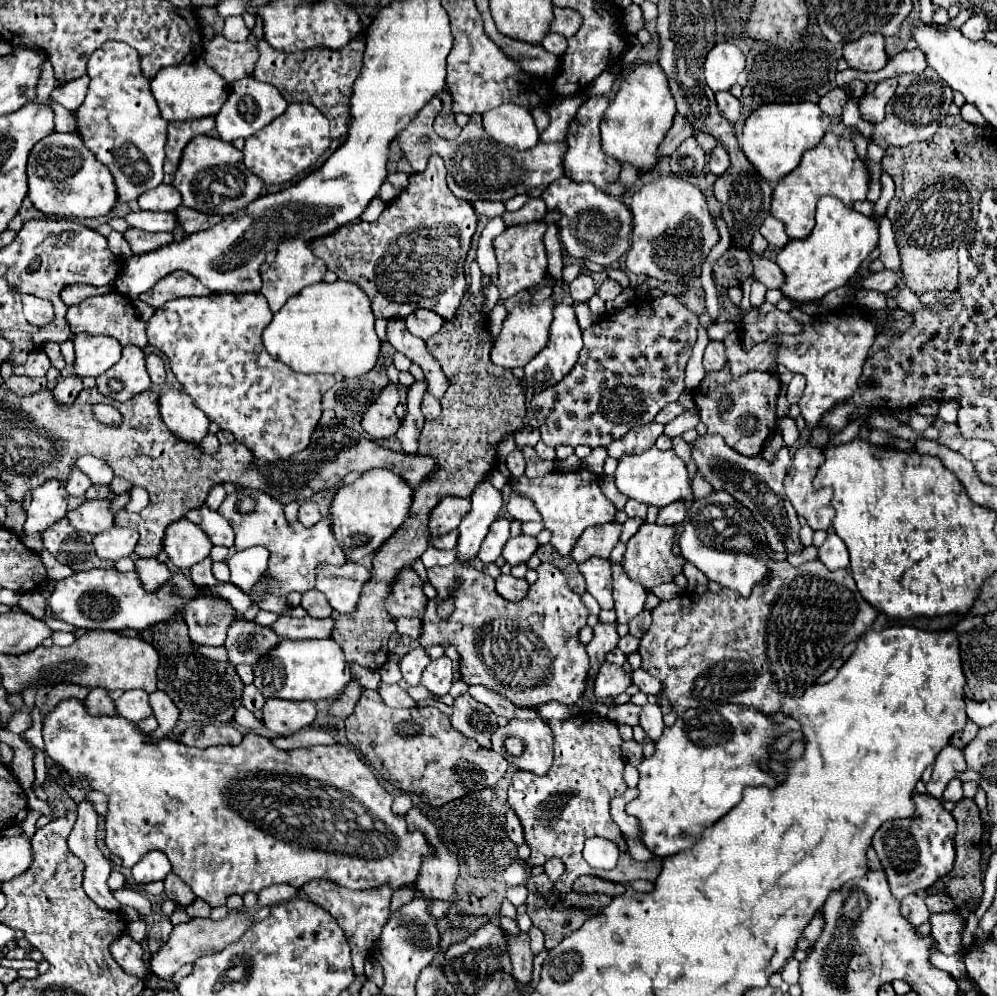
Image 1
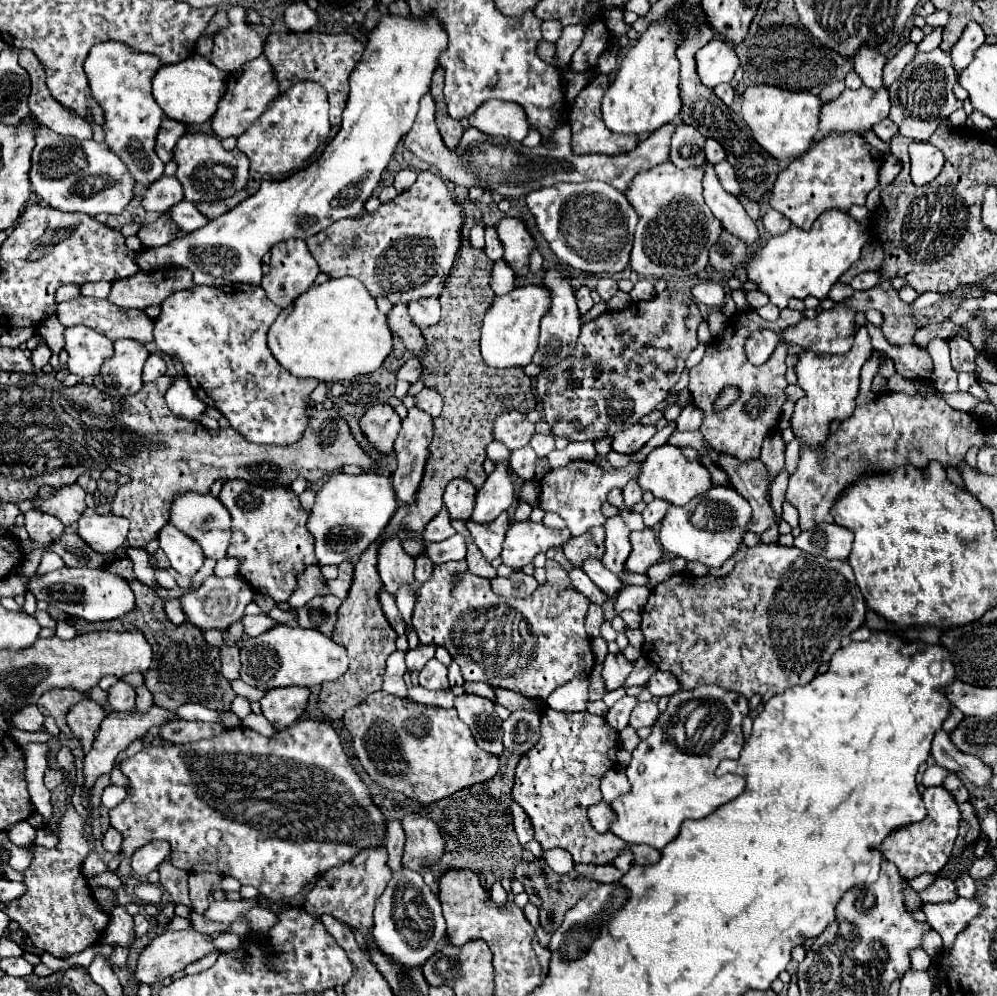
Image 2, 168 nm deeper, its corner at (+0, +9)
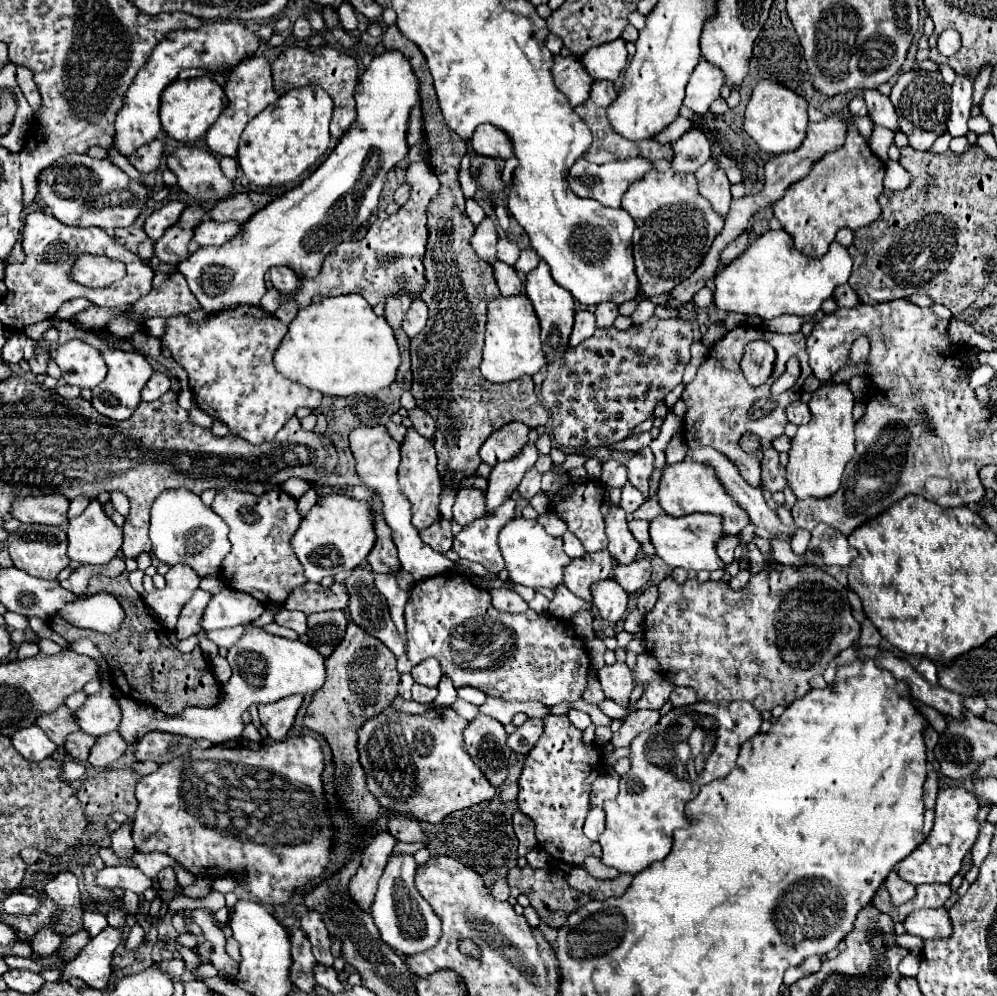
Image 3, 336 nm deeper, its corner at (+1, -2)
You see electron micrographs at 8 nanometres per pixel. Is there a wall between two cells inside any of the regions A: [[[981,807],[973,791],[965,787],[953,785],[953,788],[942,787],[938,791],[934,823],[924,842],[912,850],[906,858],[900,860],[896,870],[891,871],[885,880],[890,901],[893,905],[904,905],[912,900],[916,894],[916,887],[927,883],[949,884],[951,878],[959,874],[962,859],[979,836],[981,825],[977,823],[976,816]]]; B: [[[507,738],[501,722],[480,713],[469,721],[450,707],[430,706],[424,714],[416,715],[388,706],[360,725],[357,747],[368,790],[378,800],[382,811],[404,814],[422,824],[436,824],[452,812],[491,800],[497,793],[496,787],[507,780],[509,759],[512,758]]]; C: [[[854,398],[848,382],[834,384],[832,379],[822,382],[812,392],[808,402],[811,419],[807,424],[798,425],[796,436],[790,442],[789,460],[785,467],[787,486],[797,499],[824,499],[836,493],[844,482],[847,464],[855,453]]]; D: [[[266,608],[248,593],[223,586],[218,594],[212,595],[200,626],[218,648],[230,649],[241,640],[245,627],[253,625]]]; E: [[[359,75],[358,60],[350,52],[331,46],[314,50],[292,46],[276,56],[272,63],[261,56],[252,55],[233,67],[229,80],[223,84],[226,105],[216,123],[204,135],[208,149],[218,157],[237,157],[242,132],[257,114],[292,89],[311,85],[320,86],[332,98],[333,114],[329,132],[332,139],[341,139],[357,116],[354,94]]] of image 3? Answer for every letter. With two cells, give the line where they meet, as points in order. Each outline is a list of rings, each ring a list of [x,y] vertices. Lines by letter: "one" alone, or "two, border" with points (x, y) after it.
A: two, border (896, 870), (896, 873), (902, 879), (915, 887)
B: two, border (469, 721), (461, 732), (464, 746), (473, 763), (495, 787)
C: one
D: two, border (244, 627), (238, 624), (213, 629), (207, 633)
E: two, border (271, 63), (270, 71), (273, 88), (279, 95)

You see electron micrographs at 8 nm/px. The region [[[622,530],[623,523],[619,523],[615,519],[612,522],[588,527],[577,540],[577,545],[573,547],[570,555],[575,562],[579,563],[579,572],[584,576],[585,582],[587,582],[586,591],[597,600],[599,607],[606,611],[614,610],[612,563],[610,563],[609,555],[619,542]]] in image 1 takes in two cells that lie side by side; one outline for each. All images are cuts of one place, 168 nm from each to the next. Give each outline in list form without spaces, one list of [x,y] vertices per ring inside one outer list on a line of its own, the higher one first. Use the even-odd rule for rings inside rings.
[[[615,519],[586,528],[573,547],[570,557],[577,563],[583,563],[593,556],[609,559],[611,551],[620,540],[622,530],[623,523]]]
[[[593,556],[578,564],[584,576],[587,592],[597,600],[602,610],[614,610],[612,563],[609,559]]]

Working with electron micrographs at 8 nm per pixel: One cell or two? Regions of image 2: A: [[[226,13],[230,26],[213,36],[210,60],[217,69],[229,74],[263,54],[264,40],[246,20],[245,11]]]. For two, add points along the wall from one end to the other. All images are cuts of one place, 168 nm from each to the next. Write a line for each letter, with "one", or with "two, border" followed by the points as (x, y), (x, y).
A: one

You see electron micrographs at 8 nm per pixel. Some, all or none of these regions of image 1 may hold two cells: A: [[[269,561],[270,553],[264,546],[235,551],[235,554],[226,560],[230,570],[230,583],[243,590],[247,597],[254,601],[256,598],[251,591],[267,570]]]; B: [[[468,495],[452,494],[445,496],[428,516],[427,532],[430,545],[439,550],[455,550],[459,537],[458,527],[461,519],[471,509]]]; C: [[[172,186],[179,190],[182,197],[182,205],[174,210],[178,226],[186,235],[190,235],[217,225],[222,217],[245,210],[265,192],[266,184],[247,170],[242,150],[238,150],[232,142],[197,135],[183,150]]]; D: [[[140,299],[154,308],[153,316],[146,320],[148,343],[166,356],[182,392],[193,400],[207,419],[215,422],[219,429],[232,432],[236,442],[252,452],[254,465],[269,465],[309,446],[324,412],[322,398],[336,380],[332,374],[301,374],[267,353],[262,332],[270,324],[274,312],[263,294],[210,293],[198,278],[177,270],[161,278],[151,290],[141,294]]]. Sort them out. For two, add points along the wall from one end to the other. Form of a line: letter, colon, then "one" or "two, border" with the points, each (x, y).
A: one
B: two, border (457, 529), (452, 529), (447, 533), (430, 538)
C: two, border (182, 205), (187, 205), (205, 213), (222, 216)
D: two, border (210, 293), (206, 295), (174, 297), (154, 309)

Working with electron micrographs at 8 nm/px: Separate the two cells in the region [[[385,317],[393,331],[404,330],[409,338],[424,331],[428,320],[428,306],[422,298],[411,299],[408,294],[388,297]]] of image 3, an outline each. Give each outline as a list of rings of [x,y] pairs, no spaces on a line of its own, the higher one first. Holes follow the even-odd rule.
[[[401,293],[401,296],[388,297],[385,303],[385,317],[394,332],[402,330],[404,317],[406,317],[406,312],[408,312],[411,303],[412,299],[405,293]]]
[[[422,298],[412,299],[411,306],[408,312],[406,312],[406,317],[404,317],[402,324],[402,329],[410,339],[424,331],[428,320],[428,313],[428,306]]]

